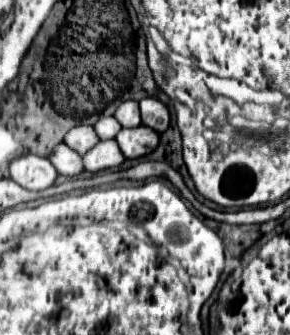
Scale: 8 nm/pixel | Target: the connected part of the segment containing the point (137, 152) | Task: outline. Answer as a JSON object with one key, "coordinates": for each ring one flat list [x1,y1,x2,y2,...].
{"coordinates":[[137,126,137,128,123,128,115,140,119,142,119,148,125,154,125,158,135,160,145,154,151,154,159,146,161,136,159,132,147,126]]}

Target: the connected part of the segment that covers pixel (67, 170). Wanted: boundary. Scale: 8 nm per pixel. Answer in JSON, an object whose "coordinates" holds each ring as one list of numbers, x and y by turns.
{"coordinates":[[67,144,55,146,55,150,51,152,49,160,57,168,57,172,63,174,63,176,71,176,73,178,73,176,79,176,85,170,81,156,75,150,71,150]]}

